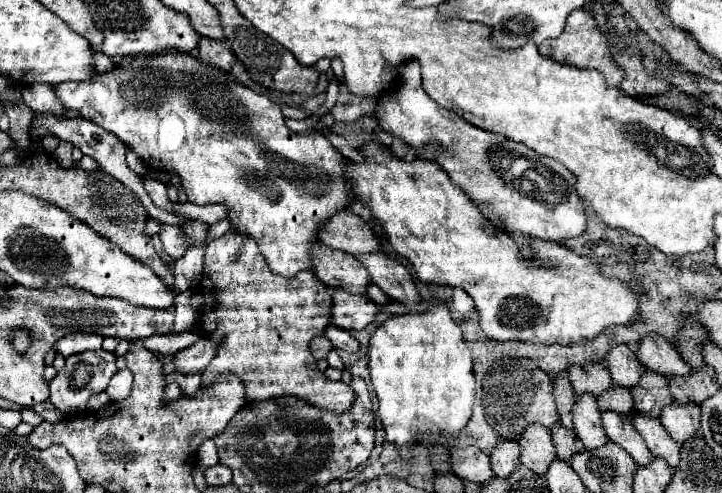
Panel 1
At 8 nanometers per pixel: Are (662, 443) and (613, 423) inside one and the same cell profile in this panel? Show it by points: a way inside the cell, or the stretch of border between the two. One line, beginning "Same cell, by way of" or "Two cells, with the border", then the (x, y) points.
Two cells, with the border (631, 417), (635, 429), (643, 438), (643, 441), (645, 441), (646, 446), (652, 453), (653, 458)

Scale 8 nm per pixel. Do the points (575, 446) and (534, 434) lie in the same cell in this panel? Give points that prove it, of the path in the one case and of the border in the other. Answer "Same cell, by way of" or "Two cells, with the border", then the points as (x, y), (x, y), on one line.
Two cells, with the border (550, 430), (553, 445), (556, 447), (558, 458)

